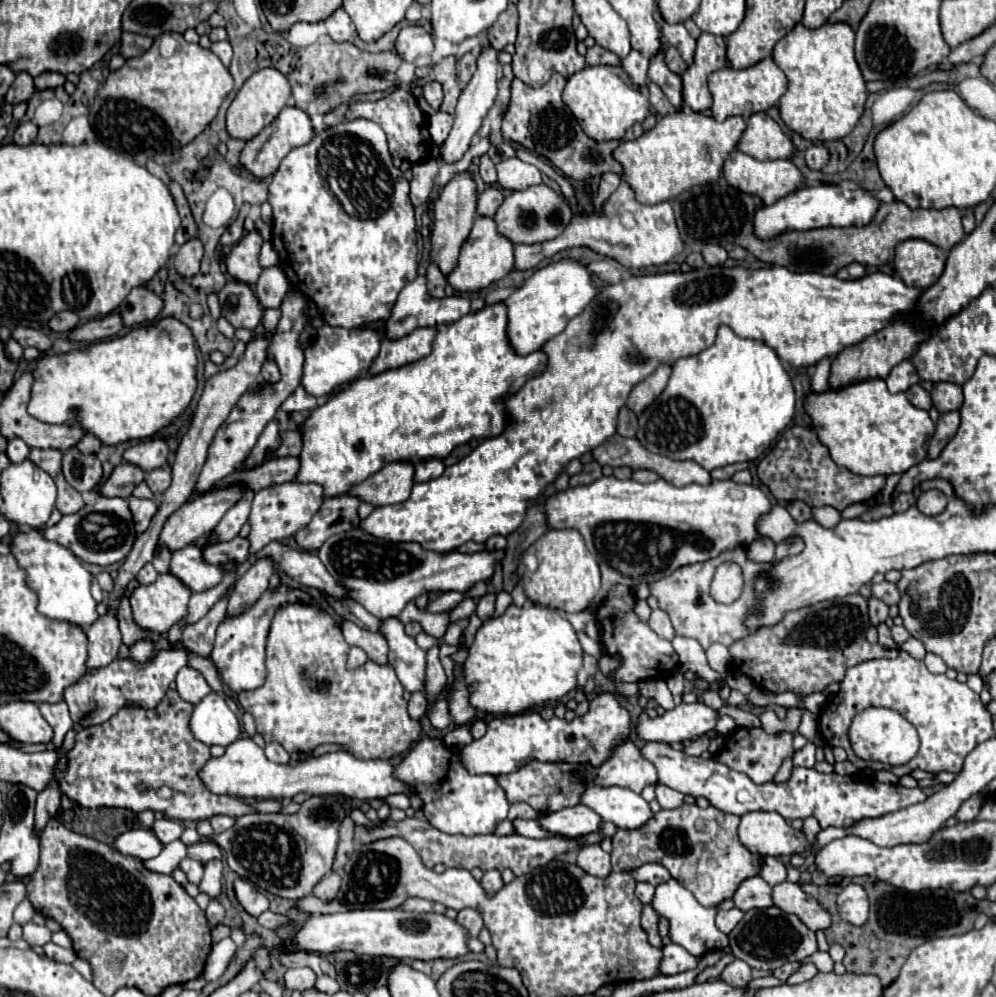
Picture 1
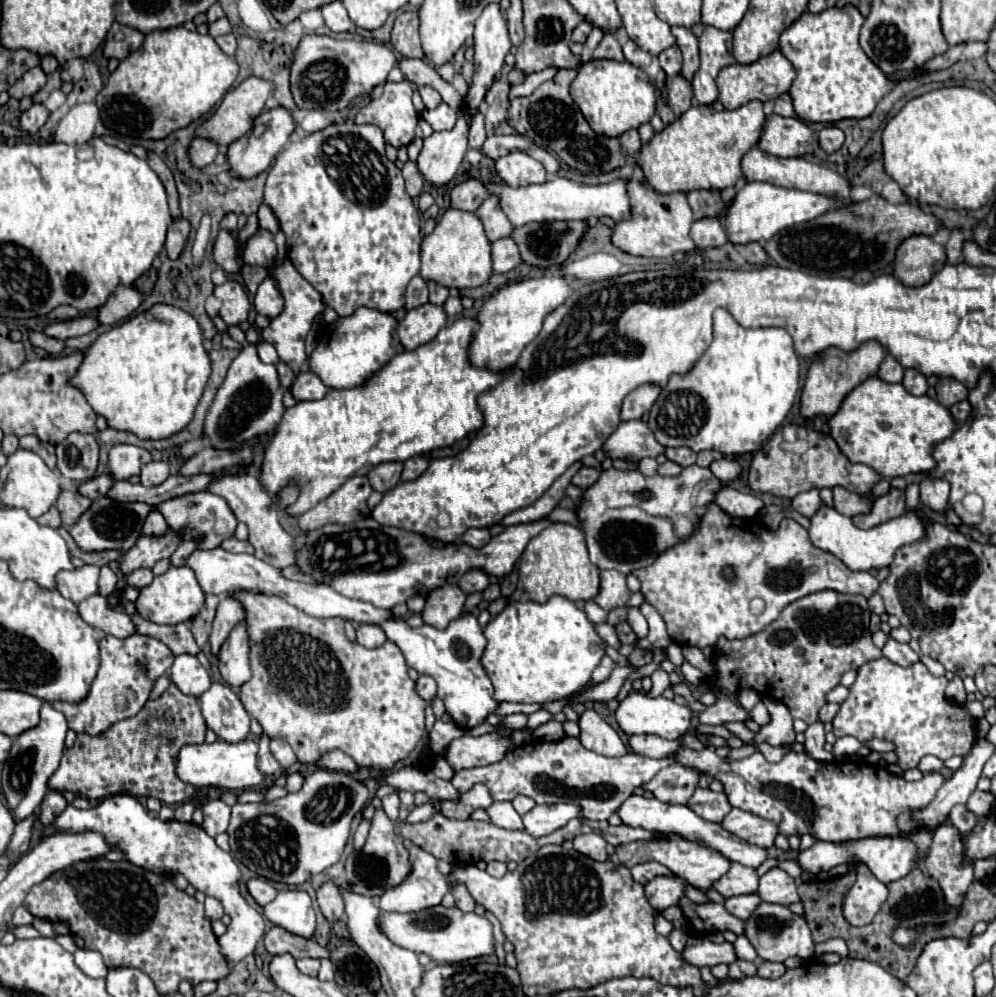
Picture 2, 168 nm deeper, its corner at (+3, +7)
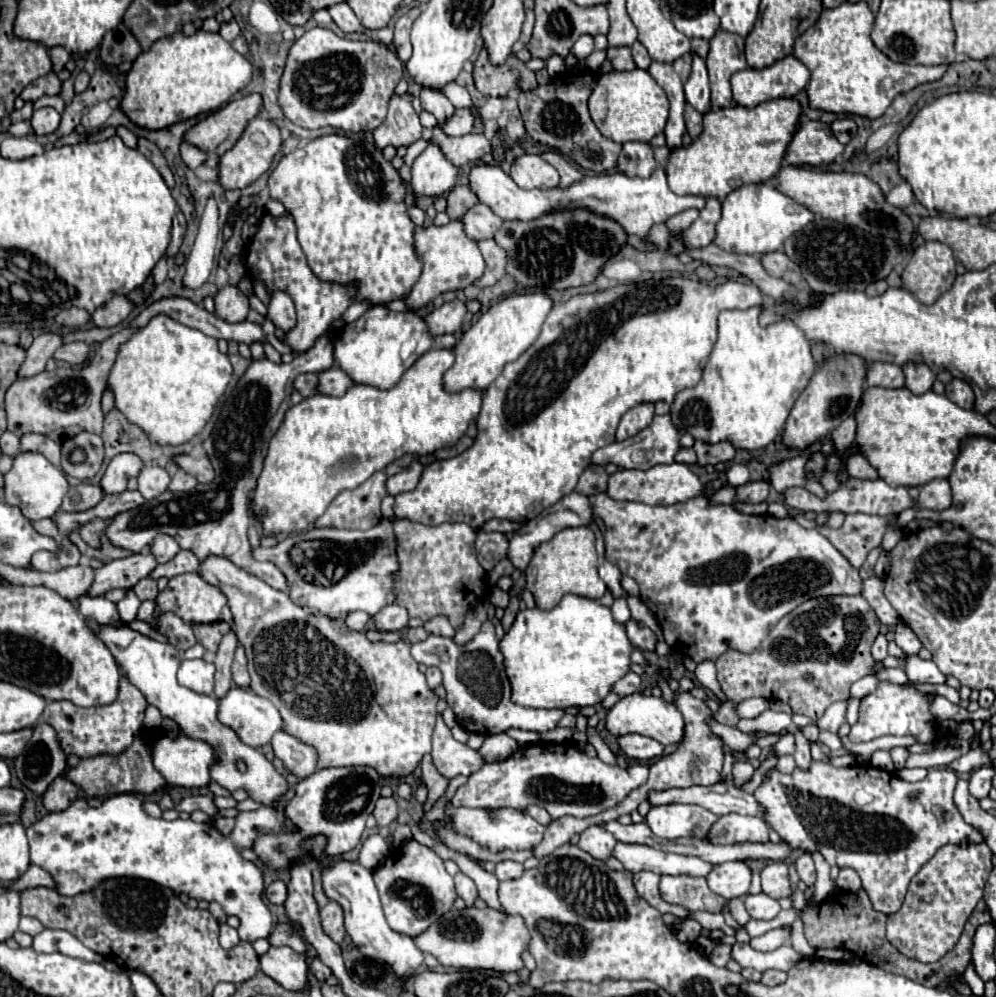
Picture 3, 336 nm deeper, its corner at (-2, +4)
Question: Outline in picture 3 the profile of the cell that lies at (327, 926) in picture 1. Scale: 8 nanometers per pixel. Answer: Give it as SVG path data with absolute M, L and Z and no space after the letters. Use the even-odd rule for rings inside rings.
M494 908L450 910L434 922L420 938L414 938L422 952L430 952L446 968L484 968L496 972L518 972L524 968L522 954L528 950L530 932L522 916L510 916Z

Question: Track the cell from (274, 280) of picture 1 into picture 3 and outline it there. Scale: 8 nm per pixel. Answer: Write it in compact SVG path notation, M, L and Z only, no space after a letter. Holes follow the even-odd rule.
M274 292L268 306L268 320L274 322L274 326L282 328L284 332L292 330L296 326L296 310L294 302L284 292Z

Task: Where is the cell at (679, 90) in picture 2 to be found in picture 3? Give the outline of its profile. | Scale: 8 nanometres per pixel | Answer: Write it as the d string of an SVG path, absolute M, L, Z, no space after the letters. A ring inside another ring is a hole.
M686 106L684 110L684 118L686 118L686 130L690 134L690 138L698 138L702 134L702 114L692 110L692 106Z

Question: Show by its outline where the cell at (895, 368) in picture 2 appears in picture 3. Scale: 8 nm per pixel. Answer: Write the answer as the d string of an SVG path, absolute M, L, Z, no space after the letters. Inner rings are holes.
M872 362L866 372L866 384L882 388L902 388L904 372L900 366L890 362Z

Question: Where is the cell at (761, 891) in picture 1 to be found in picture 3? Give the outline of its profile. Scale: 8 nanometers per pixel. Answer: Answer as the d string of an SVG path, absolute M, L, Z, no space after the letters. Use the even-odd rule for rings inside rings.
M724 862L714 864L706 876L708 888L726 900L740 898L750 888L750 868L744 862Z

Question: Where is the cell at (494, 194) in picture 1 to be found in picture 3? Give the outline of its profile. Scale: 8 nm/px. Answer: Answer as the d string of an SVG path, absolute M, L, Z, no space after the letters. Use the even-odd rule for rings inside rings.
M454 186L448 194L446 214L452 220L460 220L466 214L466 210L470 210L476 202L478 202L478 198L476 198L476 194L472 194L470 186Z

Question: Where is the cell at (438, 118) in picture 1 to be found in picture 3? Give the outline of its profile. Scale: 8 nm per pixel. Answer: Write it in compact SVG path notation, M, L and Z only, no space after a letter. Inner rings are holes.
M462 108L462 110L456 110L448 122L438 124L438 126L450 136L464 136L474 130L476 120L474 120L474 114L470 108Z

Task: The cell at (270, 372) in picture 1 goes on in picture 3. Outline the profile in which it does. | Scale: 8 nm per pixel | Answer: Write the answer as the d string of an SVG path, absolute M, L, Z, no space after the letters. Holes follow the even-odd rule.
M300 374L300 378L296 378L294 388L304 396L314 396L316 388L318 388L318 374Z

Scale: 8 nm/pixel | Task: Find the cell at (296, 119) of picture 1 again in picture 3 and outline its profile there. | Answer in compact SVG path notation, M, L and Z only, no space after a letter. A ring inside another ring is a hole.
M262 118L250 120L240 140L224 156L220 156L220 162L218 162L220 186L226 190L246 188L248 184L258 180L270 168L274 154L280 150L280 144L282 144L282 136L278 126L272 120L262 120Z

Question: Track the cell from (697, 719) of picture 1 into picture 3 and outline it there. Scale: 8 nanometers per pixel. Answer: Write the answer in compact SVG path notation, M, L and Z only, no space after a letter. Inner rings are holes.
M630 694L620 698L606 714L606 730L614 736L622 734L642 734L658 740L664 746L674 746L680 742L684 734L684 718L678 712L674 704L668 704L664 698L654 698L654 696L642 696L642 694Z

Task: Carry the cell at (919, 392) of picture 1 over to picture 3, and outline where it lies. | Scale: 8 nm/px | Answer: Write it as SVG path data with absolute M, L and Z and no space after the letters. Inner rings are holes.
M908 362L902 366L904 370L904 376L906 376L906 388L912 392L912 394L924 394L932 388L934 380L936 380L936 374L922 362Z

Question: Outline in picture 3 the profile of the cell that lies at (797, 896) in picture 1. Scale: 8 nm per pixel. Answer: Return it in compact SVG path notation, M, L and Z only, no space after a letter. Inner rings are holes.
M770 862L760 872L762 878L762 892L772 898L784 898L790 896L790 878L788 878L788 866L784 862Z

